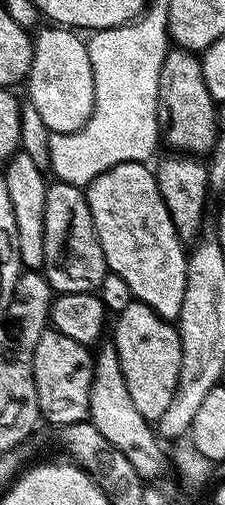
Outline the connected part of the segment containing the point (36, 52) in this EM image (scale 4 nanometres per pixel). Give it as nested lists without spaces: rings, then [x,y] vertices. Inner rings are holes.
[[[59,25],[46,26],[39,28],[33,38],[31,68],[26,80],[27,98],[41,114],[49,131],[53,134],[72,134],[92,116],[93,66],[87,42],[82,37],[80,39],[75,30]]]

